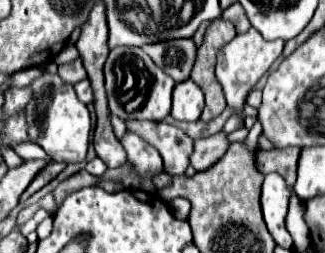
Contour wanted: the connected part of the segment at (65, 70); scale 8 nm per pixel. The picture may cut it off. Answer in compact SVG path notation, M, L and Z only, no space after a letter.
M77 57L75 61L71 61L71 63L59 65L59 75L63 77L63 81L69 81L69 83L73 83L73 85L75 85L77 81L81 81L81 79L87 77L85 67L83 67L83 63L81 63L79 57Z

